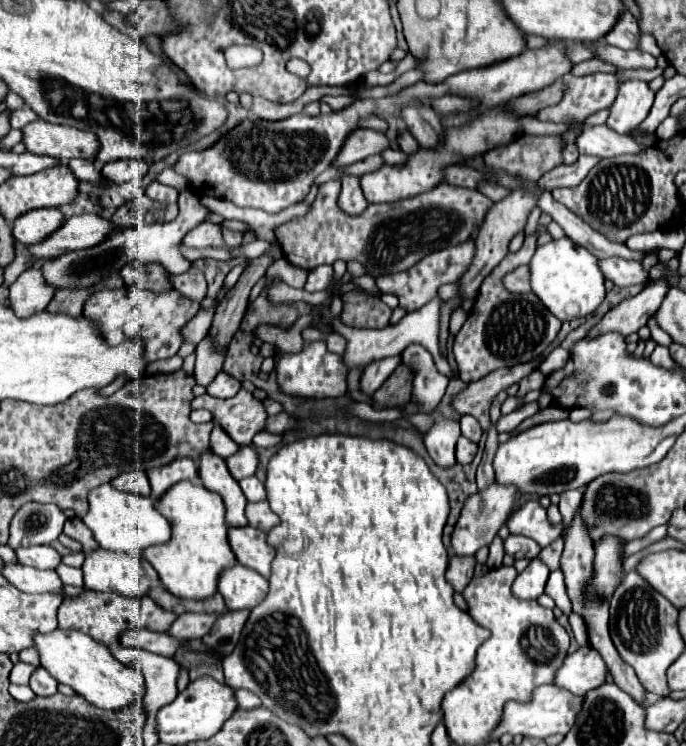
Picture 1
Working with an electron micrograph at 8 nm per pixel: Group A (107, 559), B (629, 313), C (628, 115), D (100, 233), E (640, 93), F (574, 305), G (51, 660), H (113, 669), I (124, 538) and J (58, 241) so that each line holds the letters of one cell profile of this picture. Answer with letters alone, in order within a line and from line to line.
A
B
C E
D J
F
G H
I

